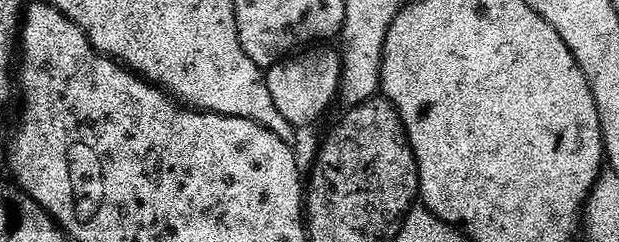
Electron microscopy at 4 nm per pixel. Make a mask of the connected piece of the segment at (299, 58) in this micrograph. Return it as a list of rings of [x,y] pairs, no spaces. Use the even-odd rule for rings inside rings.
[[[317,45],[282,59],[264,76],[280,115],[295,129],[301,129],[315,124],[336,102],[341,86],[341,54],[334,46]]]

